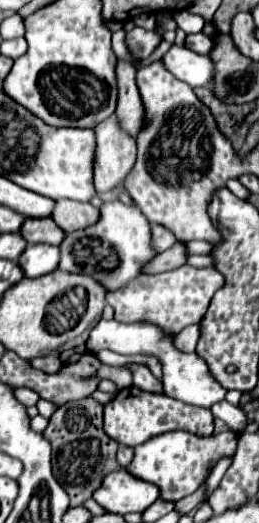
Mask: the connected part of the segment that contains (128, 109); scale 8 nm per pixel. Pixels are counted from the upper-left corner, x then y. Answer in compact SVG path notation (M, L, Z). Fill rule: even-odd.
M128 61L116 63L116 83L118 83L118 105L116 115L122 123L122 129L132 137L142 129L142 99L136 87L136 69Z

